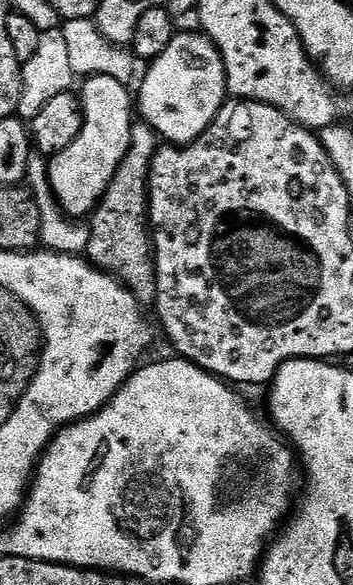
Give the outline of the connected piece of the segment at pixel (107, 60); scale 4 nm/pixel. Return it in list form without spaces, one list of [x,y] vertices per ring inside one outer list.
[[[89,20],[78,21],[77,28],[81,32],[81,44],[87,48],[87,64],[77,64],[72,68],[69,56],[69,44],[62,29],[56,28],[51,31],[42,32],[39,40],[39,47],[35,50],[32,58],[22,63],[21,72],[21,94],[17,107],[18,117],[27,122],[31,122],[35,115],[39,114],[43,106],[55,98],[56,94],[70,91],[73,82],[73,70],[81,76],[88,78],[91,76],[105,76],[115,78],[121,84],[128,85],[135,68],[134,57],[130,51],[117,47],[105,40],[98,31],[96,25]]]

